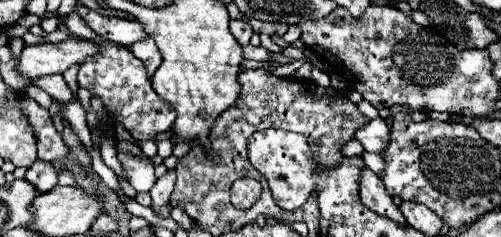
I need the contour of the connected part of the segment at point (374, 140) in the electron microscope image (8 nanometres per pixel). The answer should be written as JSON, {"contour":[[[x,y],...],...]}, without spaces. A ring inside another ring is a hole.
{"contour":[[[372,119],[366,127],[356,131],[354,139],[358,139],[366,151],[380,153],[380,151],[384,151],[384,147],[388,147],[390,127],[384,119]]]}

